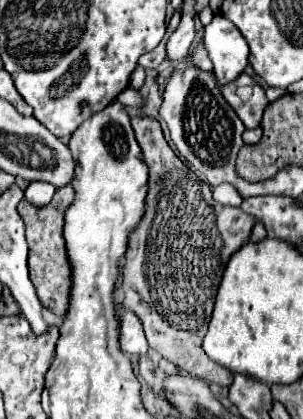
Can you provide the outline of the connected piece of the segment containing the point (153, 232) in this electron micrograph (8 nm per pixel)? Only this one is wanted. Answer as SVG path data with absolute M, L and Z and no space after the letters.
M134 116L132 128L148 164L150 178L144 216L128 236L126 264L122 270L124 308L136 312L144 324L148 344L164 358L170 358L170 362L194 378L230 386L234 374L204 354L202 338L208 330L214 296L226 262L250 238L254 218L240 208L222 206L212 198L210 186L196 180L168 146L158 120Z

